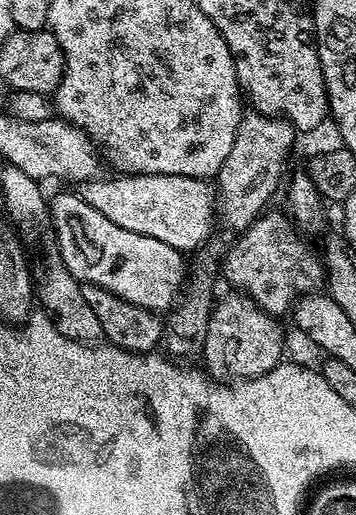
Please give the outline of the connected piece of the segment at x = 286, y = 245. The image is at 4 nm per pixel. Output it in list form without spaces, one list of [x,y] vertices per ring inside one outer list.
[[[264,211],[236,239],[239,241],[227,253],[222,253],[221,276],[222,279],[231,280],[235,287],[232,289],[250,296],[266,312],[279,318],[282,312],[292,311],[301,294],[310,293],[314,289],[311,287],[315,284],[315,276],[311,272],[322,273],[324,266],[320,253],[316,249],[314,252],[305,241],[299,240],[295,233],[296,221],[286,211],[271,211]]]

